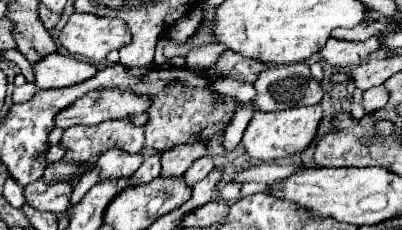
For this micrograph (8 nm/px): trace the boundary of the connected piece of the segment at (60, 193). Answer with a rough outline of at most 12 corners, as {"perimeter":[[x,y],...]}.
{"perimeter":[[41,178],[25,188],[27,202],[37,210],[69,208],[67,182],[49,186]]}

